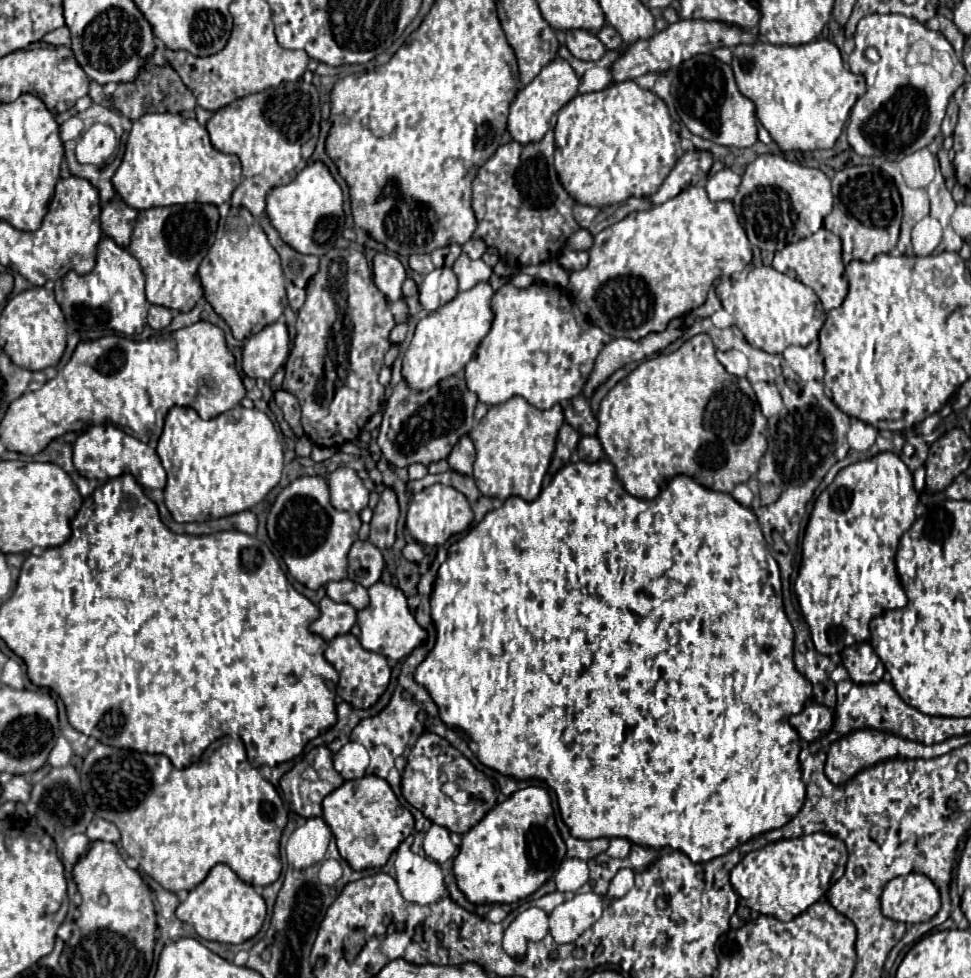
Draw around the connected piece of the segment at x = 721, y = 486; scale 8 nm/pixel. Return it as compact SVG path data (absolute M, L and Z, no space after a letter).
M700 333L686 341L670 355L646 359L626 379L618 381L600 403L598 411L598 439L604 453L614 463L622 487L640 499L654 499L660 489L676 475L700 477L700 485L732 493L738 483L746 483L756 471L758 461L766 451L766 417L762 415L754 389L746 377L730 377L716 359L716 349L710 335Z

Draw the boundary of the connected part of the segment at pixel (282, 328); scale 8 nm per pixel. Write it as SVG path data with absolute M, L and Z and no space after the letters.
M274 321L260 333L252 335L242 349L242 369L252 379L270 381L278 367L286 363L290 351L290 337L286 323Z

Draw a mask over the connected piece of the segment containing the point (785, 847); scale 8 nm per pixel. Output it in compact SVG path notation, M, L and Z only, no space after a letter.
M812 833L796 839L780 839L762 849L750 851L732 869L730 883L750 909L774 915L780 921L790 921L824 897L830 885L842 877L844 867L846 845L828 833Z

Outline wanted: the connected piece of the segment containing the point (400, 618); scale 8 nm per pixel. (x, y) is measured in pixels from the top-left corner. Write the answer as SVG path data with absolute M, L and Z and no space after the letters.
M382 581L374 583L370 589L370 603L368 607L358 611L358 625L362 629L360 633L360 641L364 649L370 649L374 653L382 653L388 659L400 661L404 657L408 657L412 653L412 649L416 649L420 643L424 643L426 639L426 629L422 629L414 615L408 609L406 603L406 595L402 593L402 589L394 587L394 585L386 585Z

